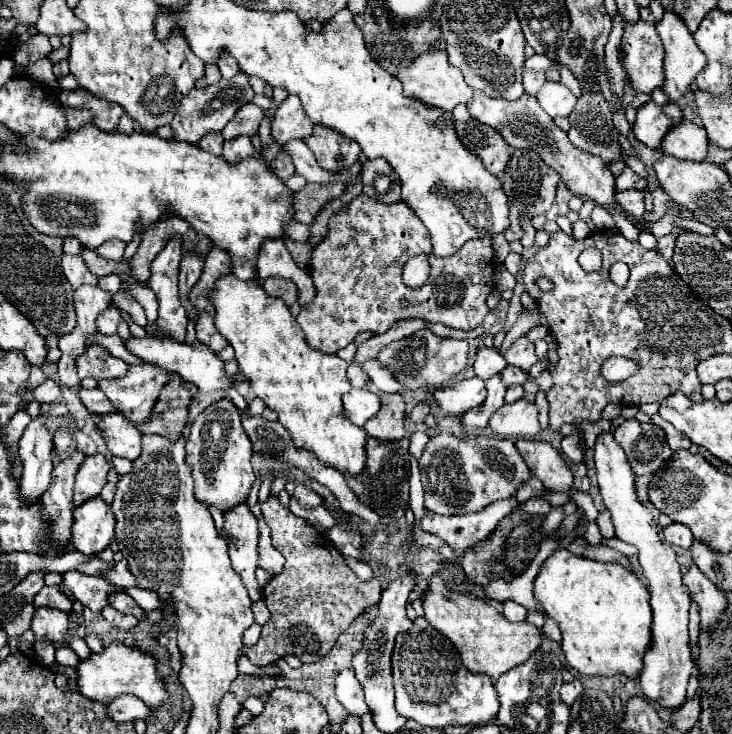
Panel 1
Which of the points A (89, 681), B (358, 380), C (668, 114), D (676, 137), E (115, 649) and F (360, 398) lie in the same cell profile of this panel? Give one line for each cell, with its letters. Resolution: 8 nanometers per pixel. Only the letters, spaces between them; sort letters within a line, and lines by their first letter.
A E
B
C
D
F

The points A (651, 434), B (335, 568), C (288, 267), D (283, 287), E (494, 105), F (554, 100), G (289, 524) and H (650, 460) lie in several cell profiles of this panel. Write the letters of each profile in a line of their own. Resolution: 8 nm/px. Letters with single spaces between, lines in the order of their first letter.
A H
B G
C
D
E
F

